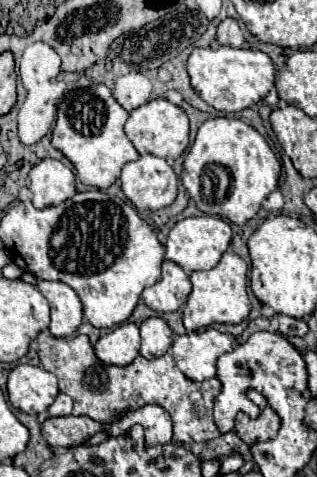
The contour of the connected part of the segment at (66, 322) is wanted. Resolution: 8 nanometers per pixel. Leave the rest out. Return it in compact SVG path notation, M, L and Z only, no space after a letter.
M38 281L38 291L50 303L50 333L54 337L70 337L82 323L82 303L72 287L62 281Z

